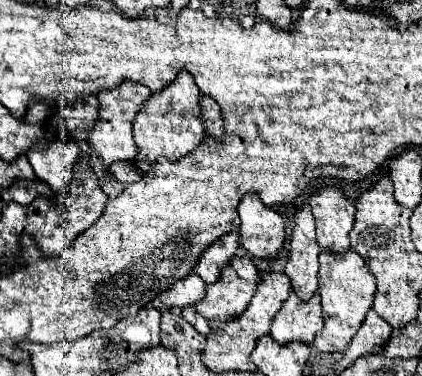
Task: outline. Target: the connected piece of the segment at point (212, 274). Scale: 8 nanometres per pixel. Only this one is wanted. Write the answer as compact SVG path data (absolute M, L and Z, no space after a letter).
M231 231L227 235L227 245L223 241L215 241L211 247L207 247L193 267L193 273L197 273L207 285L215 283L219 279L221 269L229 263L229 259L239 253L239 233Z

